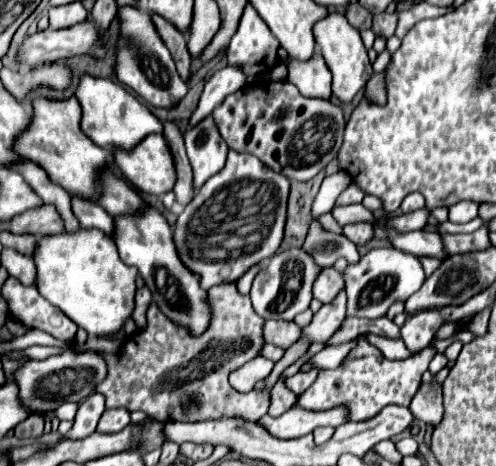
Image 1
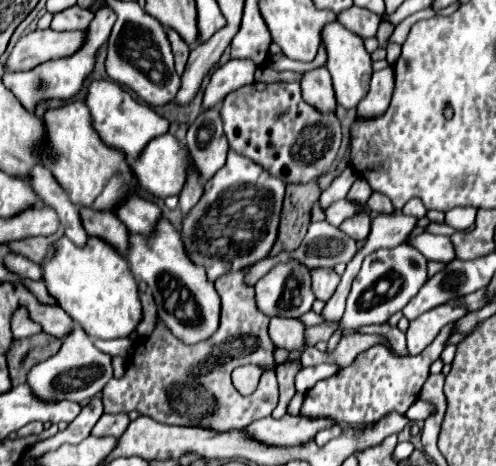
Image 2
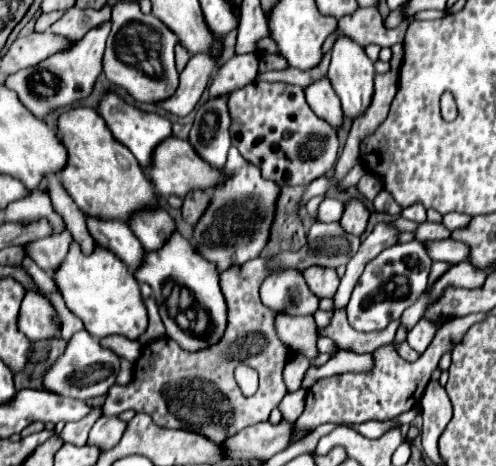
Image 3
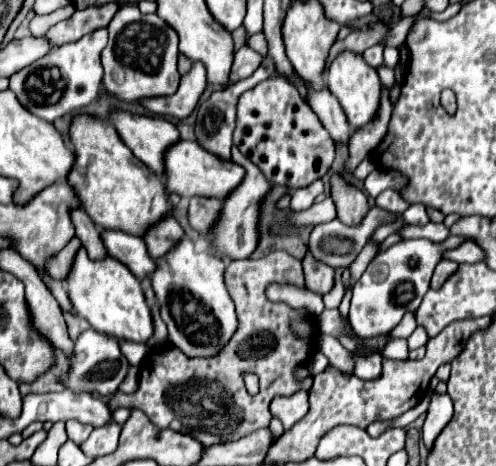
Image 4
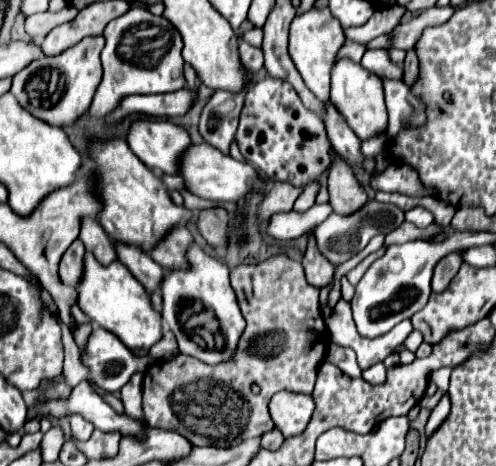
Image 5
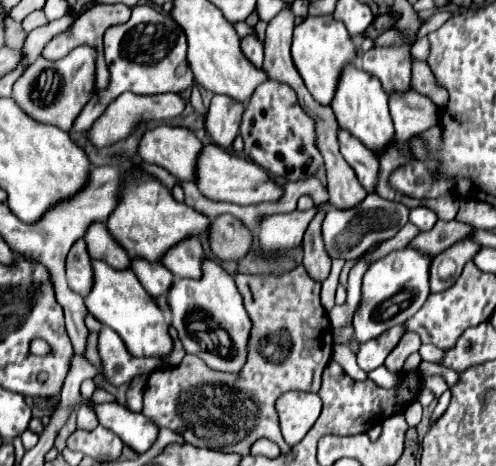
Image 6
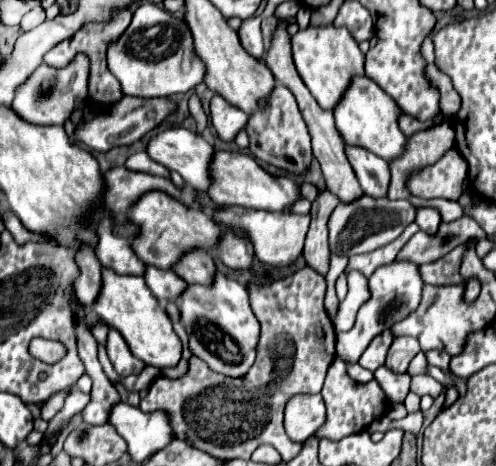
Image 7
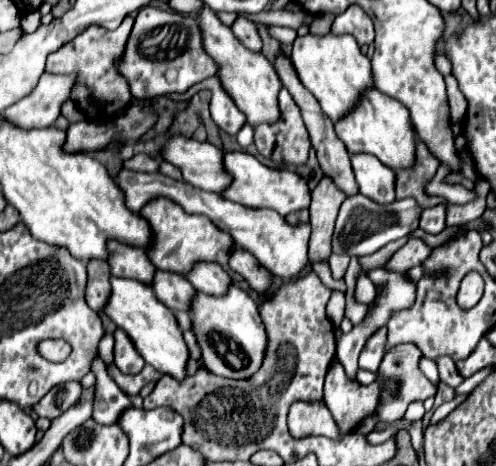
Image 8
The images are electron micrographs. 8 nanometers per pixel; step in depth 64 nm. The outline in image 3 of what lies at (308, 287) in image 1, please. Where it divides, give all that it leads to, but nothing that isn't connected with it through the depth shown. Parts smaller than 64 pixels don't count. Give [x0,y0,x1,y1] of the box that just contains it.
[260,270,314,314]

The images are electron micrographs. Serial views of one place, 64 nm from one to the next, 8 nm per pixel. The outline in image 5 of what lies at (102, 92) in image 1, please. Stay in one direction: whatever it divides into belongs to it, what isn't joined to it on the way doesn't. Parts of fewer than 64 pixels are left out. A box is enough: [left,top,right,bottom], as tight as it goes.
[128,120,192,174]

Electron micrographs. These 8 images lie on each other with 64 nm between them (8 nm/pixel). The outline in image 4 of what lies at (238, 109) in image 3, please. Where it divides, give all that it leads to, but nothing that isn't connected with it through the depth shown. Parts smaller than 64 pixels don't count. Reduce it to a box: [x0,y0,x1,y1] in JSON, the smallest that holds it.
[234,78,334,188]

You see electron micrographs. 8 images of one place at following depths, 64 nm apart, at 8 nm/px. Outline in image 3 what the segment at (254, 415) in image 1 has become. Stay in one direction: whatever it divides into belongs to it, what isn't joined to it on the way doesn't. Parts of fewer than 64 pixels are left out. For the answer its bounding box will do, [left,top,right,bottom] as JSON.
[102,258,294,444]

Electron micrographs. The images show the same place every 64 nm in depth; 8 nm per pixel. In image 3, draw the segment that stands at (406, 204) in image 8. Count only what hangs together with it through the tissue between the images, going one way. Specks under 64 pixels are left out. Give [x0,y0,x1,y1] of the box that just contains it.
[274,222,362,270]

